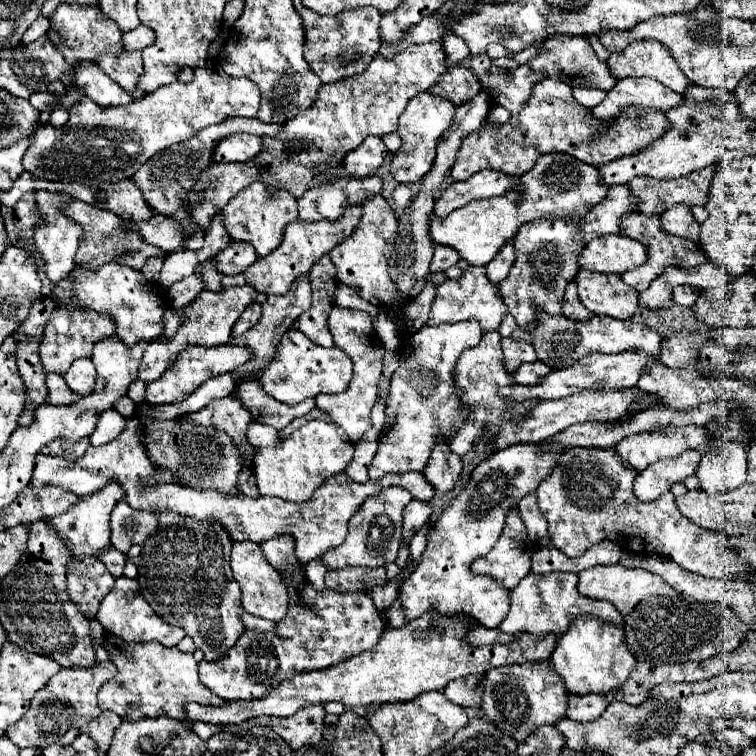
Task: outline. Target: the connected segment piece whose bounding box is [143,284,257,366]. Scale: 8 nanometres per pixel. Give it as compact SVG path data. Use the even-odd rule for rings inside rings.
M249 284L245 286L235 286L235 288L227 288L223 290L221 294L215 294L215 292L201 292L189 306L189 314L187 314L187 320L179 326L179 330L175 332L175 336L171 336L169 340L153 340L145 358L143 358L143 364L151 364L151 358L153 360L161 360L165 362L165 366L175 360L175 356L179 354L179 350L183 346L189 346L189 344L201 344L201 346L217 346L217 344L225 344L229 338L231 338L231 326L235 324L235 320L243 314L243 310L255 300L257 296L257 290Z

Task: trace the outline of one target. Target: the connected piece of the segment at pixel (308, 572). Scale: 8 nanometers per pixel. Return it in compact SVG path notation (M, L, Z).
M317 560L317 562L309 562L309 564L305 566L305 576L307 576L307 580L315 586L315 590L325 590L325 588L327 588L325 582L323 582L325 572L327 572L327 568L325 568L319 560Z

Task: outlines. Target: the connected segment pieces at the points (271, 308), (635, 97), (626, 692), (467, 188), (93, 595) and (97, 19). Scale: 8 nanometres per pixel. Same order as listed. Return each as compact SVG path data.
M303 274L299 276L293 284L291 284L291 290L283 296L269 296L263 304L263 314L259 318L259 322L249 328L243 336L239 338L231 338L229 342L231 344L241 344L241 346L249 346L253 350L253 356L247 360L247 364L243 364L241 368L235 370L237 376L245 376L247 372L255 372L259 368L263 368L269 360L271 360L271 354L275 354L275 346L279 344L279 338L285 330L291 328L291 324L303 314L307 312L311 306L311 282L309 282L309 274Z
M621 78L611 92L607 92L605 100L593 108L593 114L601 120L611 120L619 114L621 108L629 104L641 104L647 108L657 108L667 112L673 106L679 106L681 94L671 92L661 82L653 78Z
M637 662L633 672L629 674L627 682L623 682L623 702L629 706L639 706L643 700L649 698L651 690L659 684L671 682L699 682L697 676L697 664L685 662L685 664L649 664L649 662Z
M481 170L463 182L449 184L437 198L433 214L437 218L445 218L451 210L465 206L471 200L499 196L511 188L517 188L517 178L507 178L507 174L499 174L495 170Z
M91 558L91 562L69 562L67 592L71 594L71 600L81 606L81 612L87 618L95 618L99 604L107 590L111 590L113 582L115 578L101 560L95 562L95 558Z
M59 4L55 14L49 18L49 30L47 30L47 38L51 40L51 44L63 54L63 58L75 66L83 60L95 62L97 54L101 50L109 50L113 54L121 52L121 42L119 42L119 26L115 26L115 22L111 22L111 18L103 16L101 6L99 4Z

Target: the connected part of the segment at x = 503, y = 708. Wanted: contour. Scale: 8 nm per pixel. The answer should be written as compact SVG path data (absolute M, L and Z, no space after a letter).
M549 662L495 668L495 670L489 670L485 674L485 692L483 692L481 710L501 730L501 734L513 738L515 742L525 742L527 734L533 734L539 726L545 726L545 724L555 726L559 720L563 720L567 716L567 692L563 690L561 678L557 674L551 674Z

